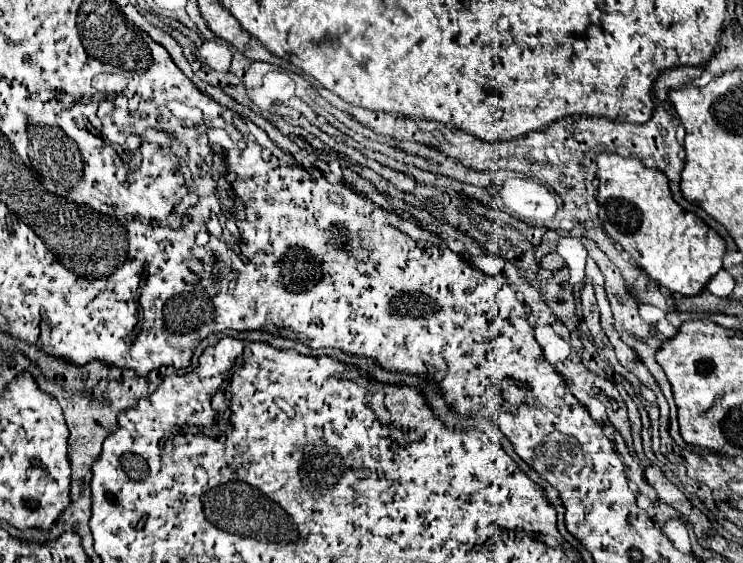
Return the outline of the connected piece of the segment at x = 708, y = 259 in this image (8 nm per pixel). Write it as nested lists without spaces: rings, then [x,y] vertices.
[[[601,153],[597,157],[597,177],[599,219],[603,221],[605,233],[613,241],[619,241],[635,265],[657,285],[685,297],[701,293],[707,281],[721,269],[725,255],[723,239],[699,221],[697,215],[683,211],[671,199],[667,177],[659,169],[645,167],[639,159],[623,159],[617,153]]]

